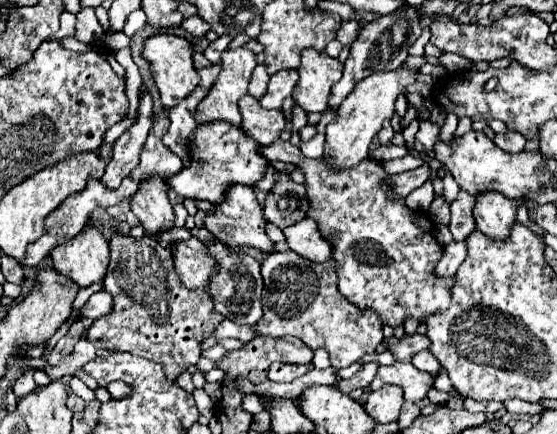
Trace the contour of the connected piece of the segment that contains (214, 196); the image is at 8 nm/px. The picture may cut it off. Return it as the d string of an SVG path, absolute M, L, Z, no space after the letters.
M214 121L200 125L192 135L192 165L184 167L178 175L168 179L168 185L180 197L204 199L220 205L226 197L230 185L250 185L254 187L270 167L270 161L260 153L260 145L246 135L240 127L228 125L226 121Z

